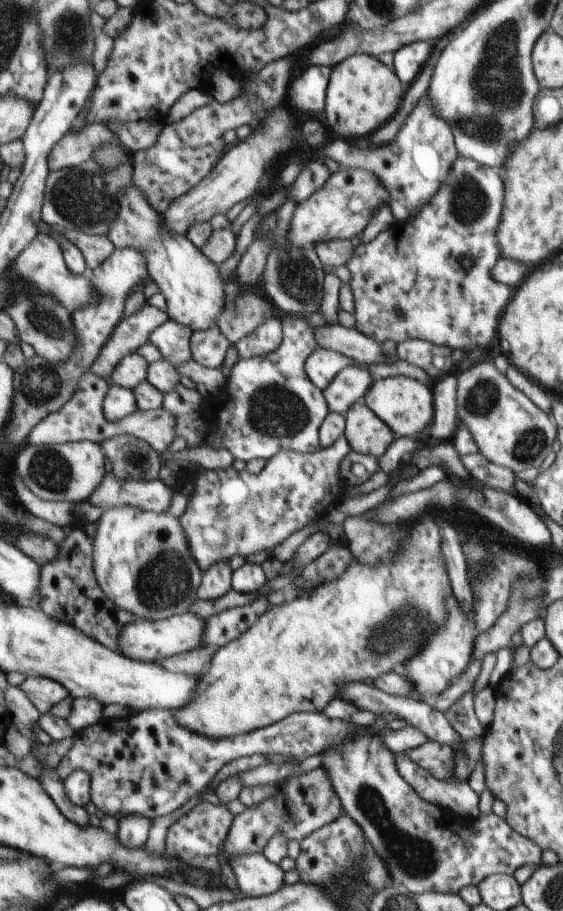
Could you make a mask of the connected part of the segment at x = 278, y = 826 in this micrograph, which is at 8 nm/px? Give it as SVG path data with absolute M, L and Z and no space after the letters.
M321 767L298 777L290 776L287 782L280 784L280 790L275 797L253 805L236 816L226 838L224 860L231 866L229 863L238 857L263 853L266 844L277 833L285 833L289 840L297 840L301 844L307 835L337 820L342 813L342 800L325 768Z

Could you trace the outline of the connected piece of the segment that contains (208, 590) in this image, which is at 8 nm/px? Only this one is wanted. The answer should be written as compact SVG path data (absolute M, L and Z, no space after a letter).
M227 561L218 562L203 572L202 583L198 588L198 598L206 601L223 598L232 589L234 571Z

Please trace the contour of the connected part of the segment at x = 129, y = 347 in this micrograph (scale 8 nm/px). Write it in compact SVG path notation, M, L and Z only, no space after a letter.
M147 303L137 314L118 324L91 370L104 379L112 378L122 360L127 355L135 354L143 344L150 342L151 333L169 320L168 312Z

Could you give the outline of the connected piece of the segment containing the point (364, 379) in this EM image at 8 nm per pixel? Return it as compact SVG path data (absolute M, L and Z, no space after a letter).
M357 364L347 367L324 389L330 412L345 416L355 403L363 401L375 382L370 370L364 366Z

